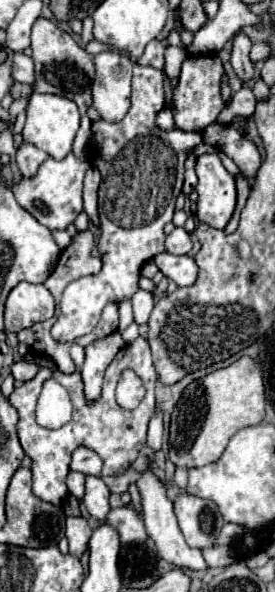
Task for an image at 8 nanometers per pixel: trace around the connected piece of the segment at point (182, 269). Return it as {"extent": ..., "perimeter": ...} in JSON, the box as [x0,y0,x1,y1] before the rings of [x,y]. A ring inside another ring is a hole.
{"extent":[154,253,198,287],"perimeter":[[[160,253],[160,255],[154,257],[154,263],[178,287],[186,287],[186,285],[192,285],[196,281],[198,267],[196,267],[196,261],[188,255],[176,257],[176,255],[170,255],[170,253]]]}

